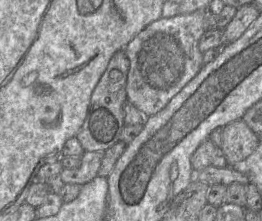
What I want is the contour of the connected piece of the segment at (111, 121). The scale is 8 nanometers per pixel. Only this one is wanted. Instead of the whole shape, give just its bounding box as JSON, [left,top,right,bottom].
[76,50,129,151]

